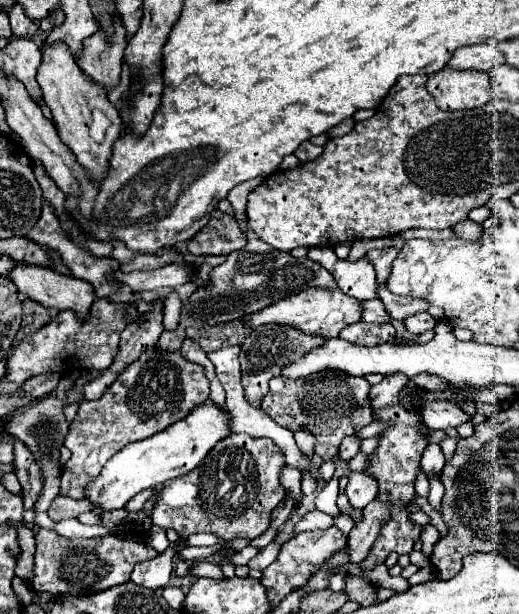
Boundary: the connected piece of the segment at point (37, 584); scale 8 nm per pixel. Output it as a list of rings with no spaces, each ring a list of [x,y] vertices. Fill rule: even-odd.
[[[41,528],[37,538],[35,562],[33,562],[33,580],[31,588],[37,592],[47,592],[51,596],[87,596],[91,592],[103,592],[115,584],[125,584],[131,576],[135,564],[155,558],[159,552],[149,548],[143,542],[119,540],[115,536],[93,538],[93,540],[67,540],[57,532]]]

